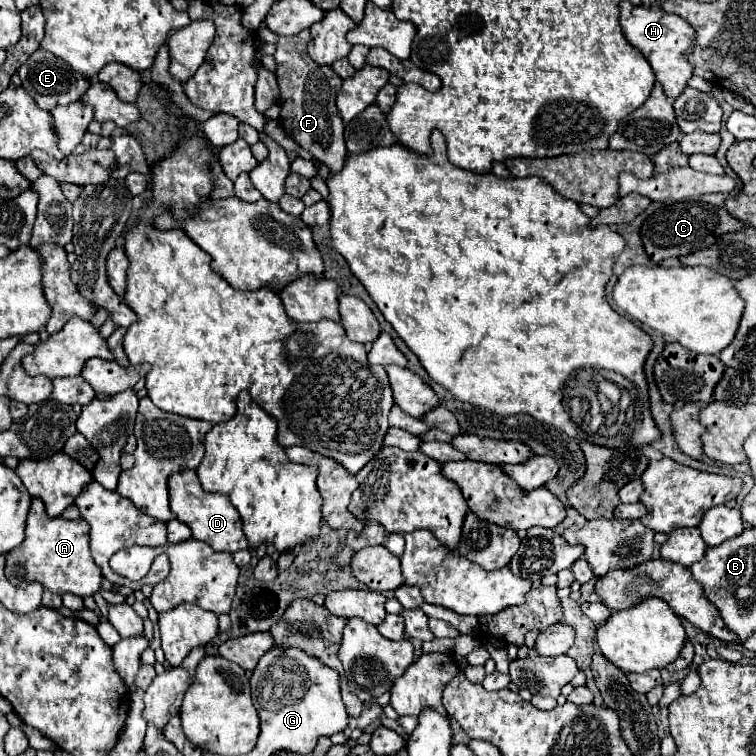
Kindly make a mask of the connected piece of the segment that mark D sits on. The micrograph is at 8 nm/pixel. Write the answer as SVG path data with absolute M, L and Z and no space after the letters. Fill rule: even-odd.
M185 469L169 475L169 503L175 517L185 525L189 525L189 529L193 531L193 539L211 545L215 551L227 551L227 553L235 553L239 549L249 547L247 537L241 529L239 513L235 511L235 507L231 507L231 501L225 495L203 491L197 473L193 469Z

